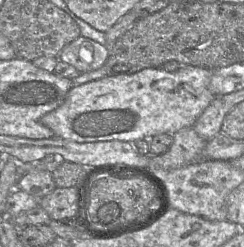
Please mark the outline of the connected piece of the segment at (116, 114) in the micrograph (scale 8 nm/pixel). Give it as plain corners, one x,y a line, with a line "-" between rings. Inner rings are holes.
184,66
168,72
162,68
146,68
133,74
116,74
74,85
63,103
41,117
41,123
51,129
55,136
78,143
119,140
135,142
150,139
162,133
175,134
185,127
193,127
198,117
215,96
209,90
212,70

